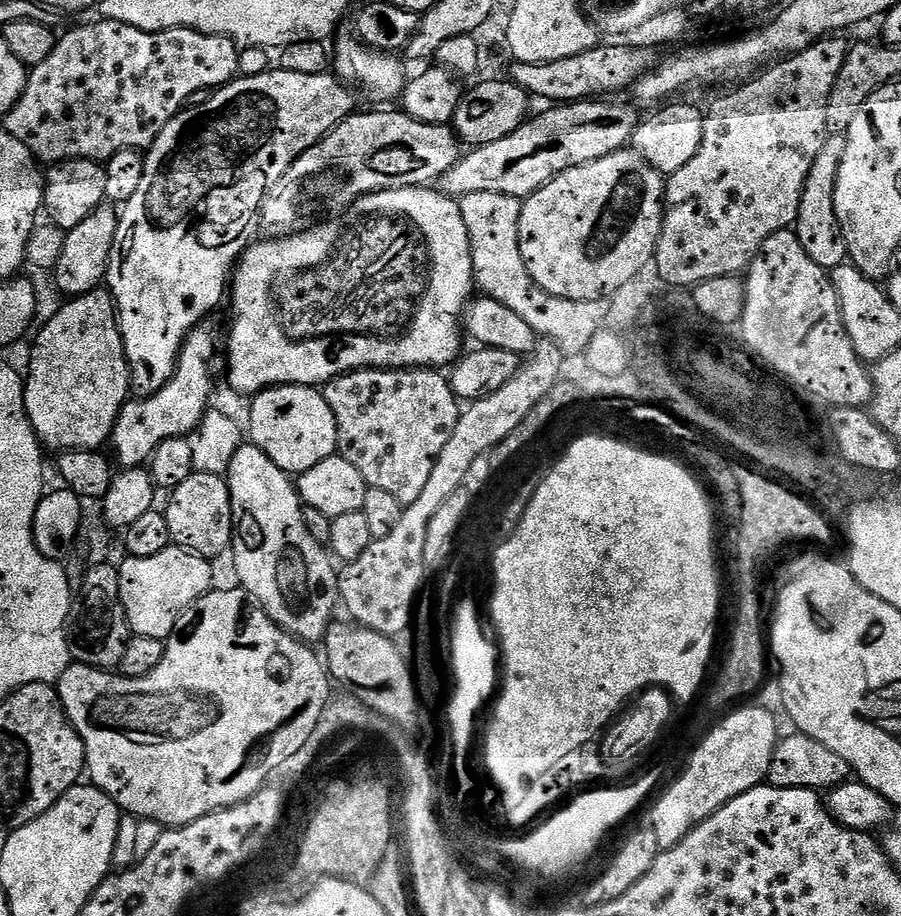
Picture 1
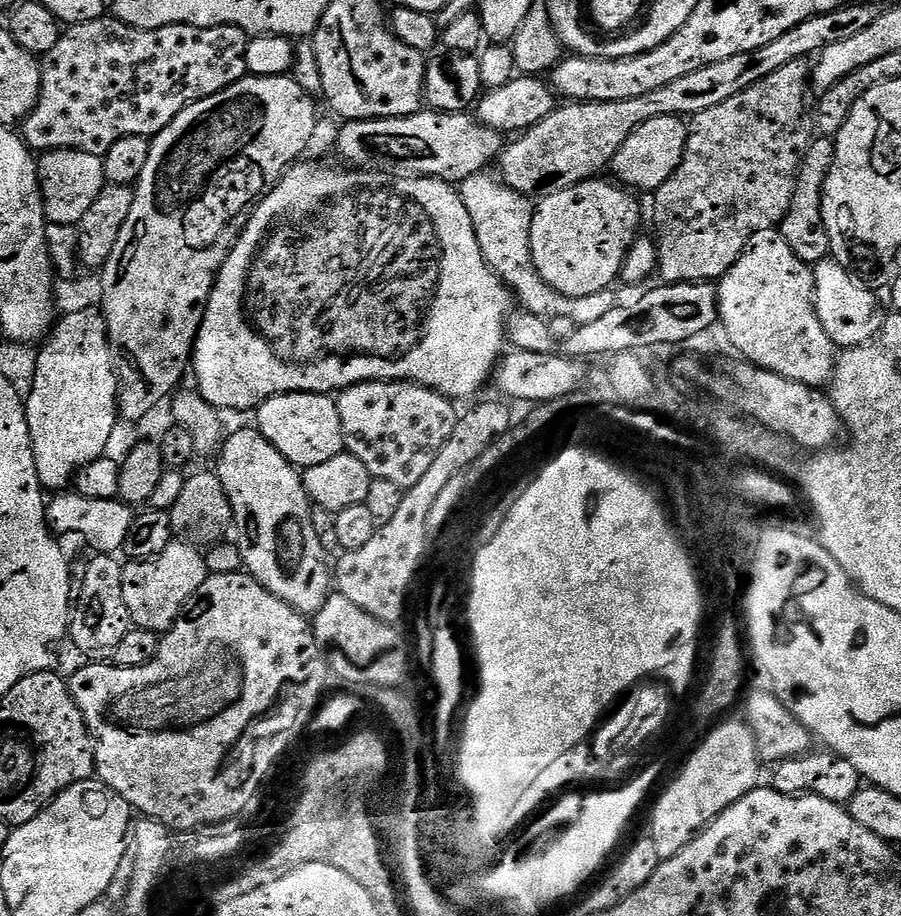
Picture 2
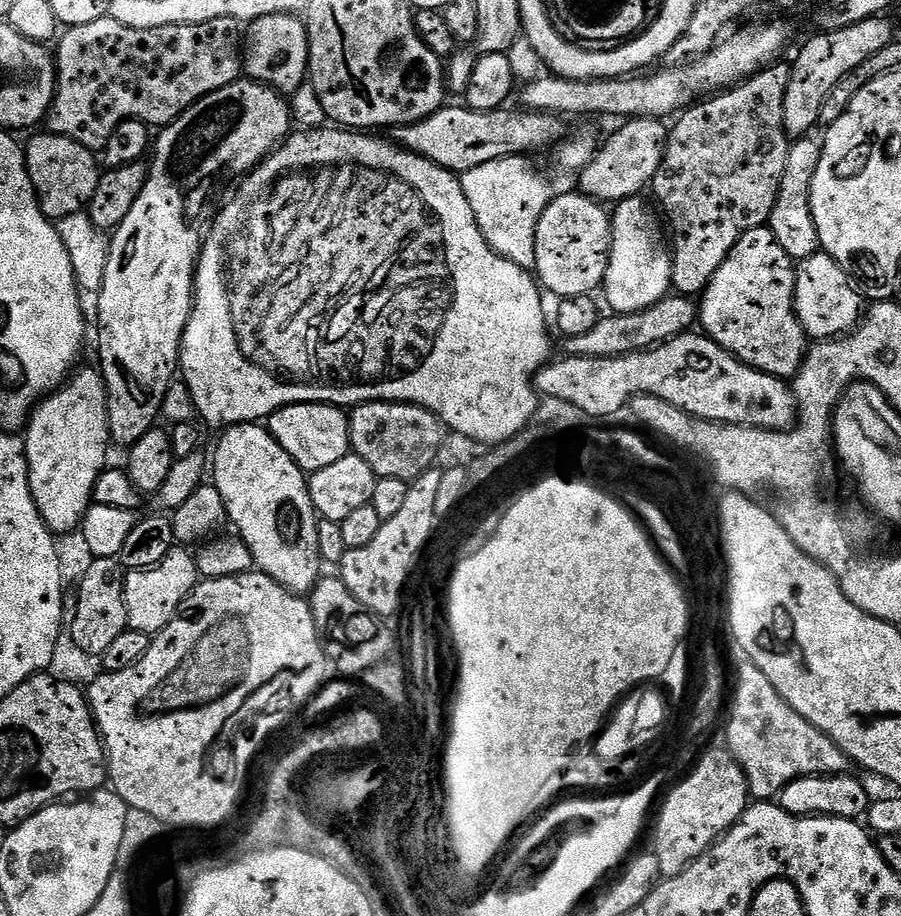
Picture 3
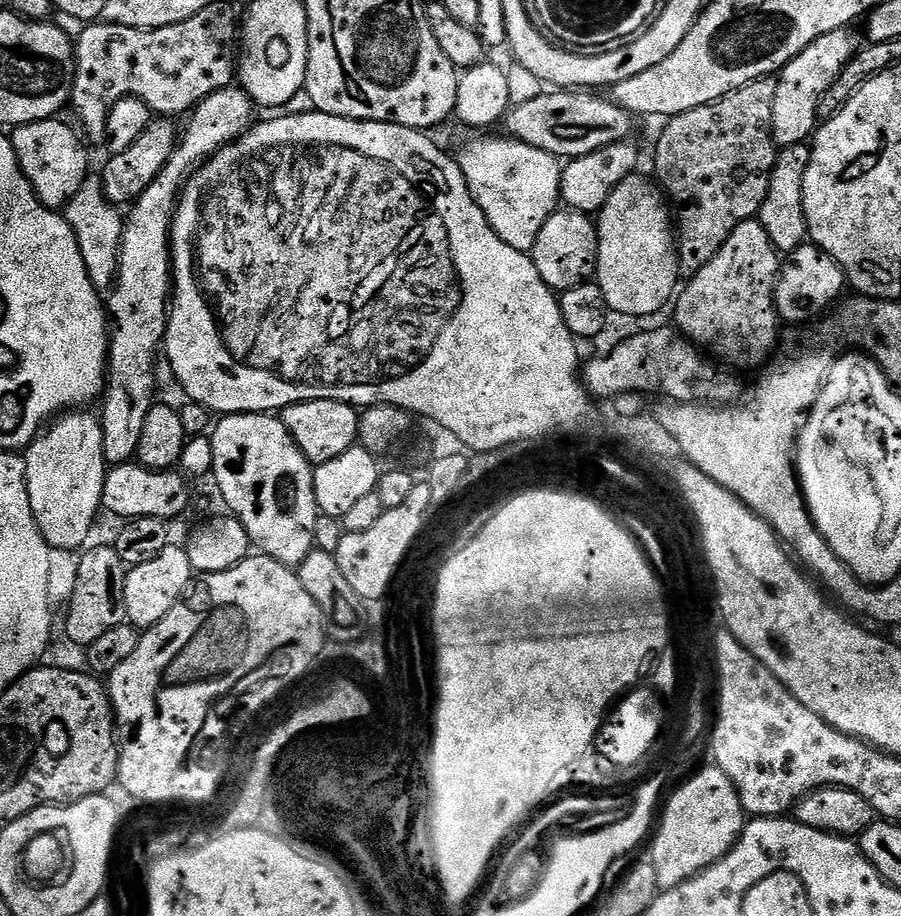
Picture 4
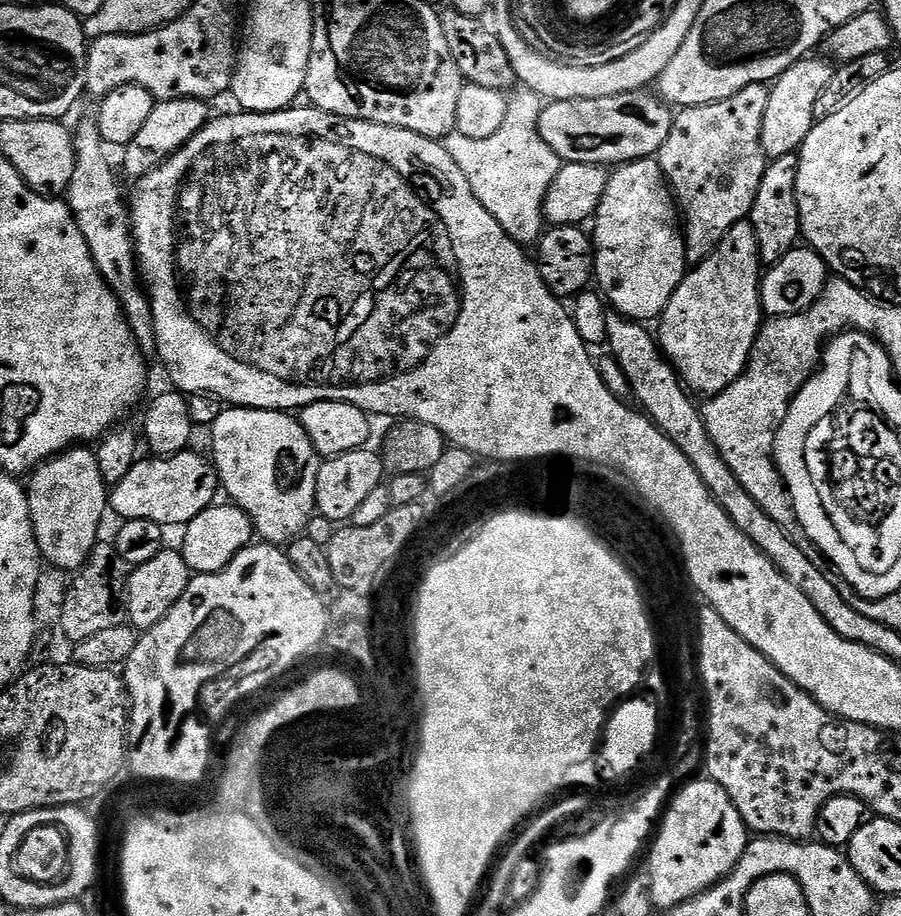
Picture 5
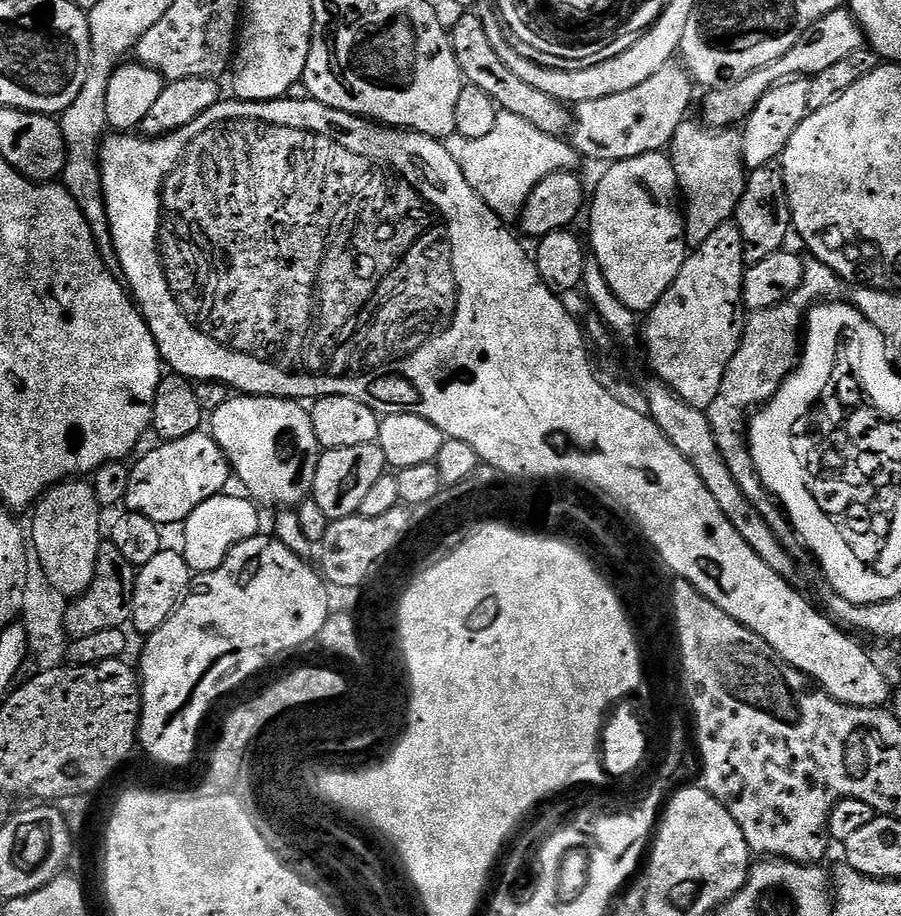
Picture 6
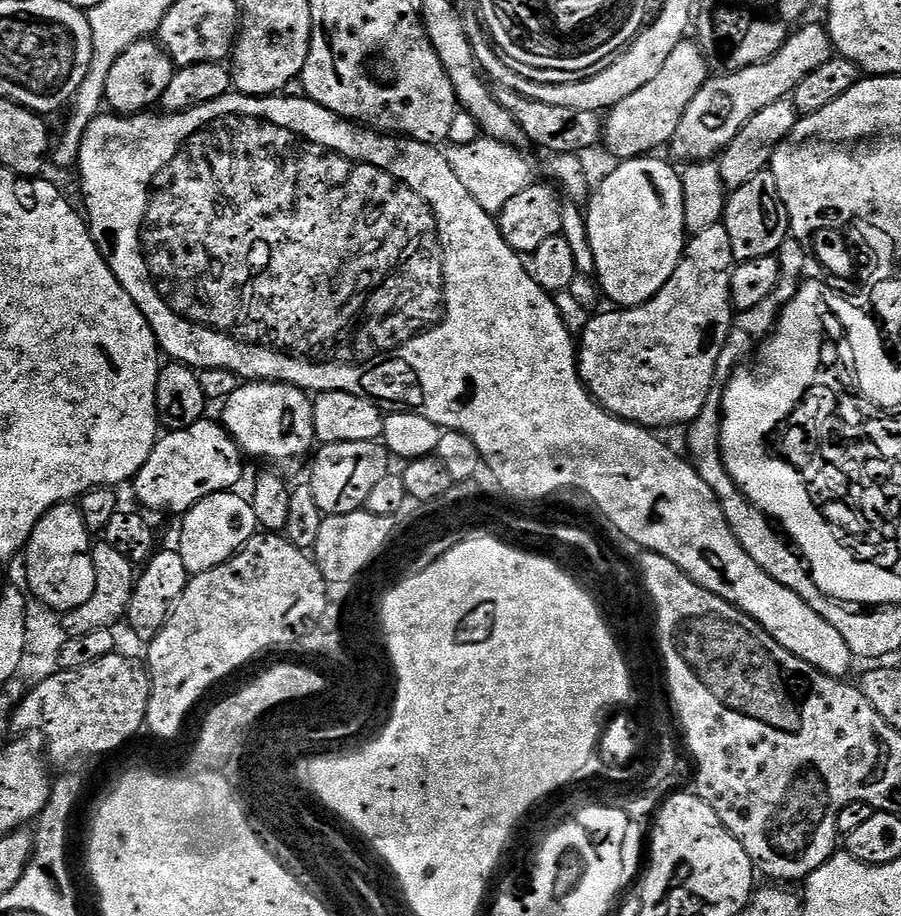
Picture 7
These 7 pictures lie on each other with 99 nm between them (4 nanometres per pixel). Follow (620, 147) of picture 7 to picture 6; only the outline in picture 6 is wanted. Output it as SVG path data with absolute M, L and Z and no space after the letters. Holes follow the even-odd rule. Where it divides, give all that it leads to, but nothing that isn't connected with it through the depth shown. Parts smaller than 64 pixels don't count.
M668 63L654 78L642 82L642 86L634 86L634 90L626 90L622 94L612 94L606 98L596 98L590 102L575 105L572 118L570 143L581 157L588 160L629 160L645 156L651 152L667 149L672 143L678 126L689 115L688 107L692 104L692 88L694 81L683 67Z

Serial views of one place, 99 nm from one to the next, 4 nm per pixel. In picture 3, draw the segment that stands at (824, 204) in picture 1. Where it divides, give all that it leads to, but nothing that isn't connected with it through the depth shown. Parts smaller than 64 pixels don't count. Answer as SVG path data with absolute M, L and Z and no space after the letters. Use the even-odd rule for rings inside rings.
M809 134L793 139L788 146L786 158L786 174L782 174L782 186L778 186L778 202L774 202L774 210L770 214L767 227L771 228L778 242L797 262L810 258L821 251L818 226L814 224L814 214L810 210L810 192L814 182L814 170L818 170L818 162L824 149L823 139Z

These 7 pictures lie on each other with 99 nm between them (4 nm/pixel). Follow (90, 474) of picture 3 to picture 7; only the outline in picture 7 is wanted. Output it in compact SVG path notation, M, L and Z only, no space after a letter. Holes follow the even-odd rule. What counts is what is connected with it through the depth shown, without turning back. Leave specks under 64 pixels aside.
M75 503L59 504L50 509L38 526L34 526L34 534L23 551L29 578L27 589L31 595L59 614L72 612L90 602L90 594L94 594L93 547L93 533L88 531Z

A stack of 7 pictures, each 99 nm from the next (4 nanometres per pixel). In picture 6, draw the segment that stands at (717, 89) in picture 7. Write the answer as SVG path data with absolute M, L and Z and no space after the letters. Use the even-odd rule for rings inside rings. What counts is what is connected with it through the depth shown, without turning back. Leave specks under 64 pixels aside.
M851 11L831 12L797 42L794 50L790 50L790 54L786 54L778 62L758 72L751 72L746 78L737 80L734 84L709 91L705 95L708 97L704 100L703 123L713 130L724 130L729 126L739 125L751 112L753 106L777 84L789 78L811 78L822 74L822 70L837 65L844 58L856 55L865 47L865 44L864 30Z

